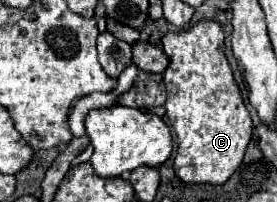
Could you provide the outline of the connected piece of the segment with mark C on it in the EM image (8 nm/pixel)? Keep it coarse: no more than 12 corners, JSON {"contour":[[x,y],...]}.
{"contour":[[217,21],[165,33],[185,183],[221,185],[253,131]]}

